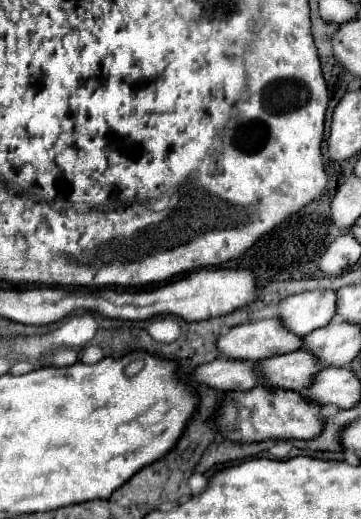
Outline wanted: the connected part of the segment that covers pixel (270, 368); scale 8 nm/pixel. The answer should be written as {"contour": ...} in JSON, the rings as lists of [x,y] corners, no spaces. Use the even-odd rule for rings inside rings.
{"contour":[[[296,350],[290,354],[282,354],[278,358],[262,360],[258,362],[258,368],[266,374],[270,386],[302,392],[322,370],[322,362],[306,350]]]}

